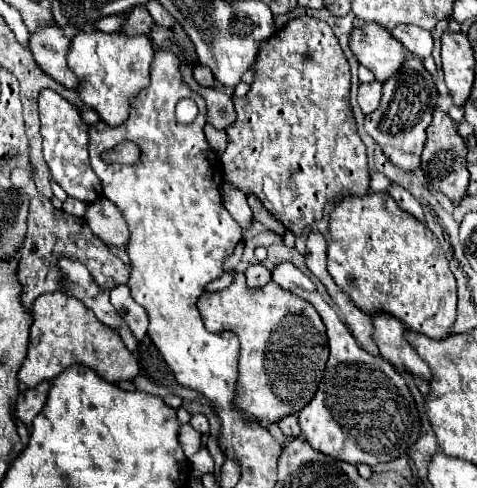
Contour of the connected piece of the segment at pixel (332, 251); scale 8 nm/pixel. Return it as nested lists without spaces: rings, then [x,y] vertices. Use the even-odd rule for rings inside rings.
[[[367,193],[363,197],[347,195],[339,199],[329,215],[327,243],[327,271],[363,313],[373,315],[375,311],[385,311],[429,339],[443,339],[451,333],[457,315],[457,287],[445,253],[425,223],[403,211],[389,193]]]

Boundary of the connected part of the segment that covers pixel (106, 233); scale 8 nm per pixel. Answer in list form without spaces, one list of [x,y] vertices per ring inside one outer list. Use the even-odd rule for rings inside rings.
[[[105,197],[87,205],[83,219],[105,245],[123,247],[129,241],[129,229],[121,211],[117,211],[117,207],[113,207]]]

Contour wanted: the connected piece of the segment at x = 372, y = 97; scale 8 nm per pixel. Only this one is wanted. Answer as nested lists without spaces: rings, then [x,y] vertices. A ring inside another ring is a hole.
[[[373,81],[373,83],[361,83],[361,85],[359,85],[357,103],[359,103],[359,107],[363,109],[363,113],[375,111],[379,101],[381,101],[381,83]]]

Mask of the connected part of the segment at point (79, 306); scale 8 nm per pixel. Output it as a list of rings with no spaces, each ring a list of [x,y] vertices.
[[[63,291],[41,295],[29,309],[33,323],[29,333],[29,351],[27,359],[19,371],[19,383],[27,389],[33,389],[41,381],[55,379],[69,365],[85,365],[109,383],[131,381],[139,373],[137,359],[125,349],[121,337],[105,327],[93,311],[89,311],[79,299],[71,299]]]

